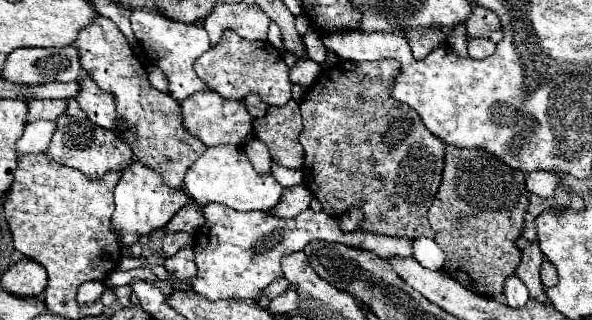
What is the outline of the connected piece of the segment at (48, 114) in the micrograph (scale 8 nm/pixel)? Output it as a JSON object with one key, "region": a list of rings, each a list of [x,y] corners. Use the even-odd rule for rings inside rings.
{"region":[[[28,100],[28,122],[56,120],[66,110],[66,100]]]}

